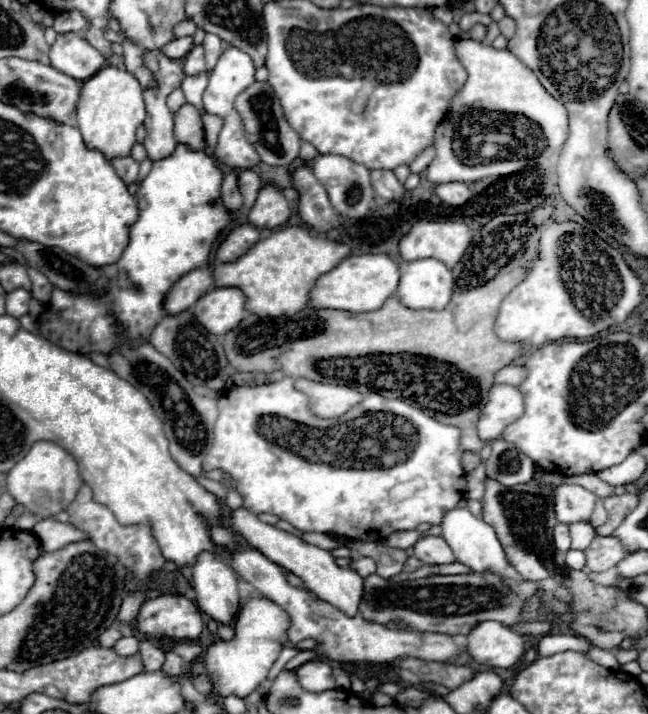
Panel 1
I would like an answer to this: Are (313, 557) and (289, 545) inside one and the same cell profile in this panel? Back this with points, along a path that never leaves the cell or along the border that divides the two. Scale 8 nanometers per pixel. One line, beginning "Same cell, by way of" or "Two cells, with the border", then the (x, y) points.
Same cell, by way of (302, 551)

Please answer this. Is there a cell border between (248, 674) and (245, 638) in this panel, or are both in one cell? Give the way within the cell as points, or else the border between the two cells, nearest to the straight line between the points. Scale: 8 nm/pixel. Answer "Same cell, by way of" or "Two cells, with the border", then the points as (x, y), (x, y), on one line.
Same cell, by way of (240, 656)

